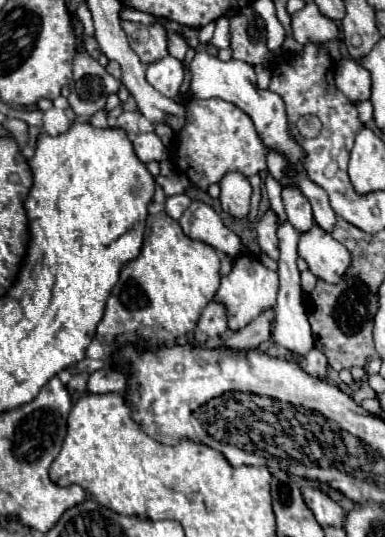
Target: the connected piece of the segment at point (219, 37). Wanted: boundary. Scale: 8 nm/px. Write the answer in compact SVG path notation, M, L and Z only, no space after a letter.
M221 17L221 19L217 19L217 27L215 27L215 33L213 33L211 43L213 43L217 49L227 49L227 47L231 45L229 17Z

